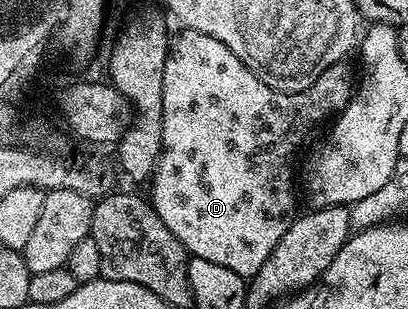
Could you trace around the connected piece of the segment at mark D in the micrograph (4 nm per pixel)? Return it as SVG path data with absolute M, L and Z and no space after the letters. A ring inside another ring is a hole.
M187 29L181 30L179 33L181 35L177 39L175 37L171 40L166 65L162 73L162 109L158 124L158 132L160 131L158 139L162 144L162 150L158 166L152 172L150 180L150 186L152 186L150 202L152 208L158 213L162 225L166 225L166 229L170 229L170 233L174 233L174 237L178 237L178 241L184 246L184 250L188 252L189 256L202 261L214 261L214 265L222 265L225 269L234 269L234 273L238 273L248 281L258 273L258 269L262 269L262 265L266 265L270 253L274 253L278 241L282 241L282 233L286 233L286 229L290 229L292 220L297 218L296 175L292 172L292 166L296 163L296 154L299 153L304 138L323 119L329 118L328 120L331 120L333 116L343 111L344 106L352 100L354 94L352 71L348 68L347 62L336 63L332 67L326 68L322 77L318 77L318 81L314 81L314 85L310 85L310 89L299 91L296 95L287 95L284 91L275 91L267 87L246 64L238 57L234 57L234 53L230 53L230 49L226 49L226 45L222 45L222 41L218 41L206 33Z

